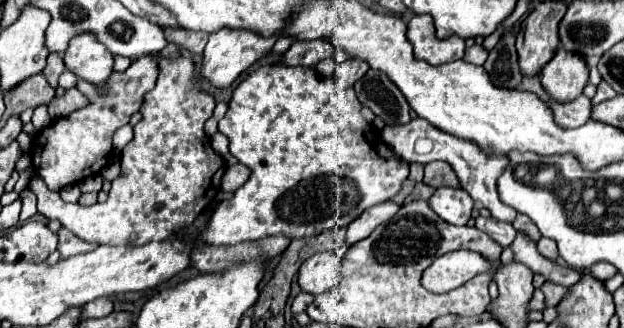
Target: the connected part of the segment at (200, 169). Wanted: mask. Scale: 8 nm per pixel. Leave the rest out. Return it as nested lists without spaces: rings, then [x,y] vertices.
[[[157,52],[151,54],[159,66],[157,86],[145,96],[141,106],[143,120],[135,126],[135,138],[123,148],[121,152],[121,176],[111,184],[111,192],[105,204],[81,206],[63,202],[57,192],[51,192],[39,176],[31,180],[31,190],[37,196],[37,212],[43,214],[47,220],[59,220],[67,230],[71,230],[81,240],[97,242],[97,244],[111,244],[111,246],[139,246],[151,240],[177,240],[179,228],[191,224],[203,208],[215,198],[221,186],[221,178],[225,174],[225,160],[211,148],[209,138],[203,130],[207,118],[211,118],[215,100],[211,94],[199,92],[193,82],[193,60],[179,56],[179,58],[163,58]]]

